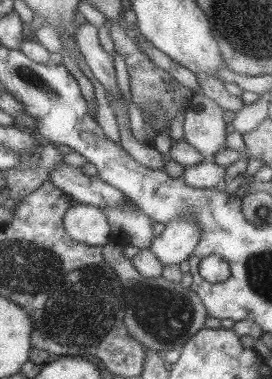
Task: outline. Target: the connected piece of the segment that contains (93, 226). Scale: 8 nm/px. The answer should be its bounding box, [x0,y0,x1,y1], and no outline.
[63,205,111,246]

